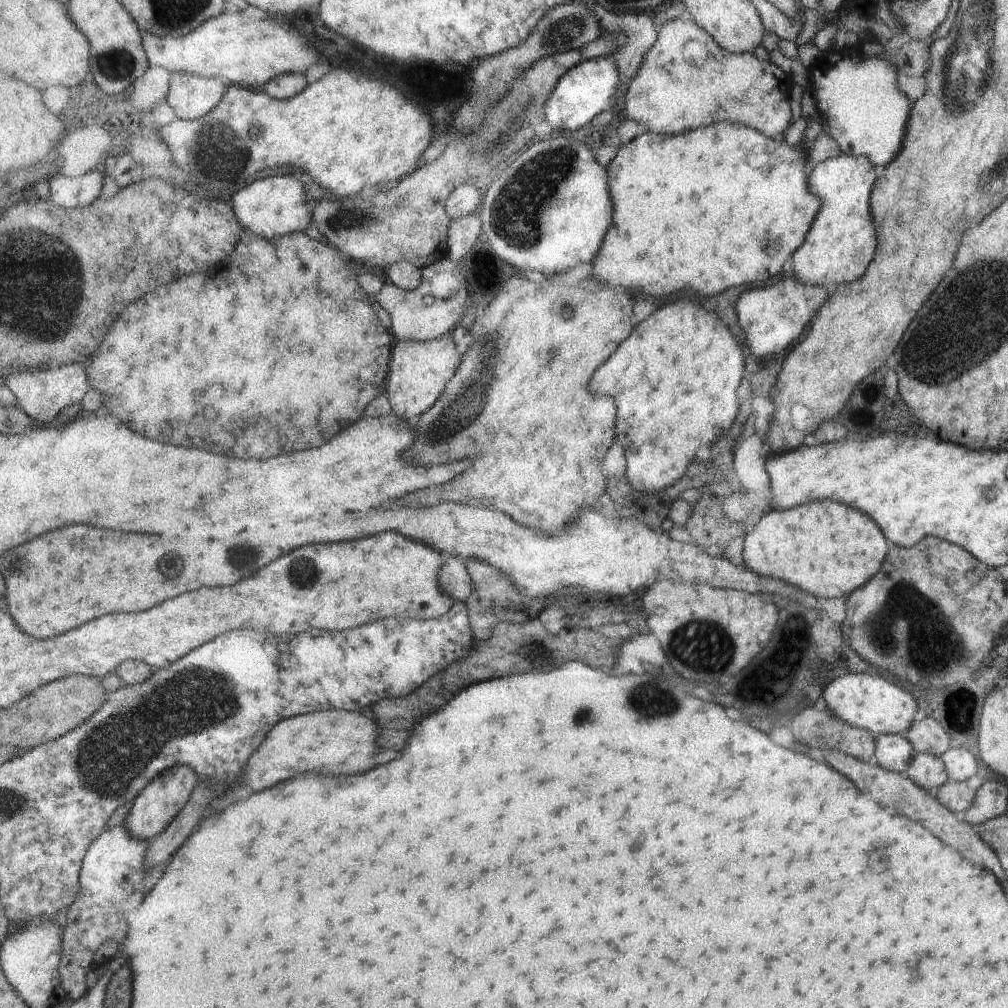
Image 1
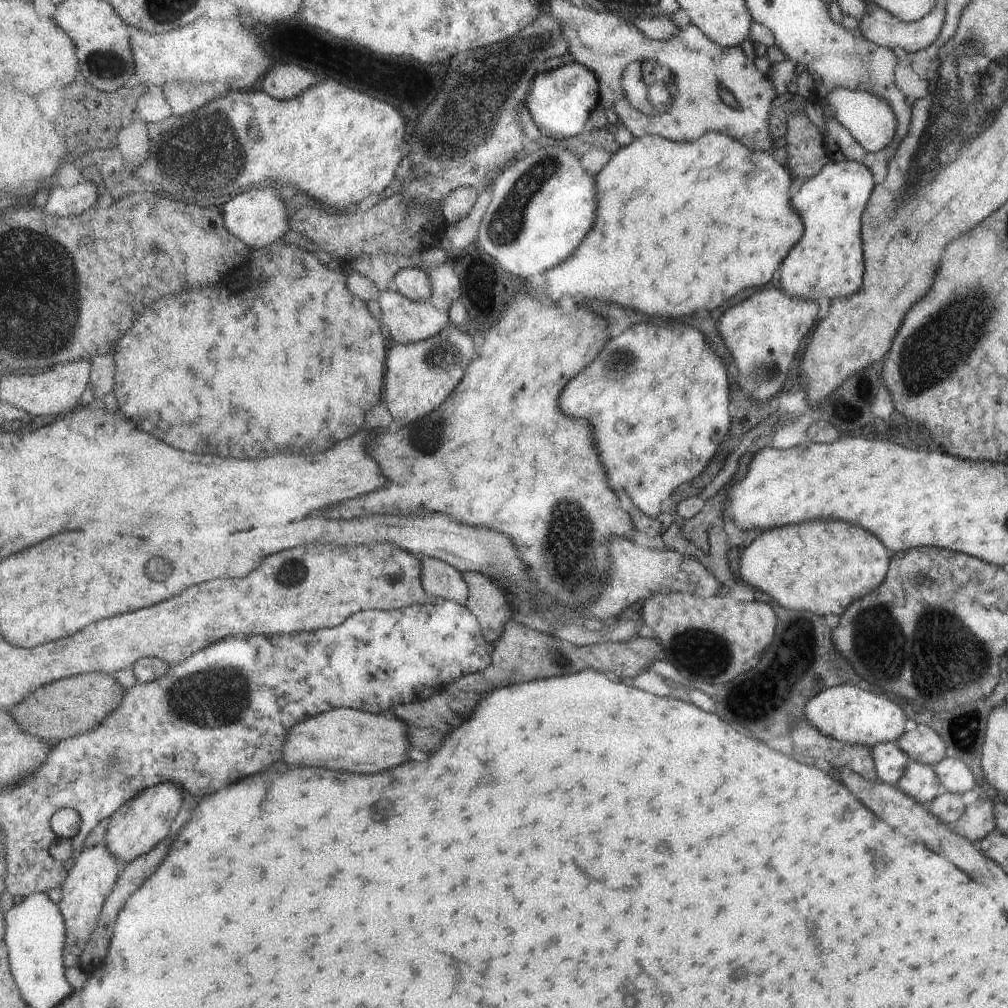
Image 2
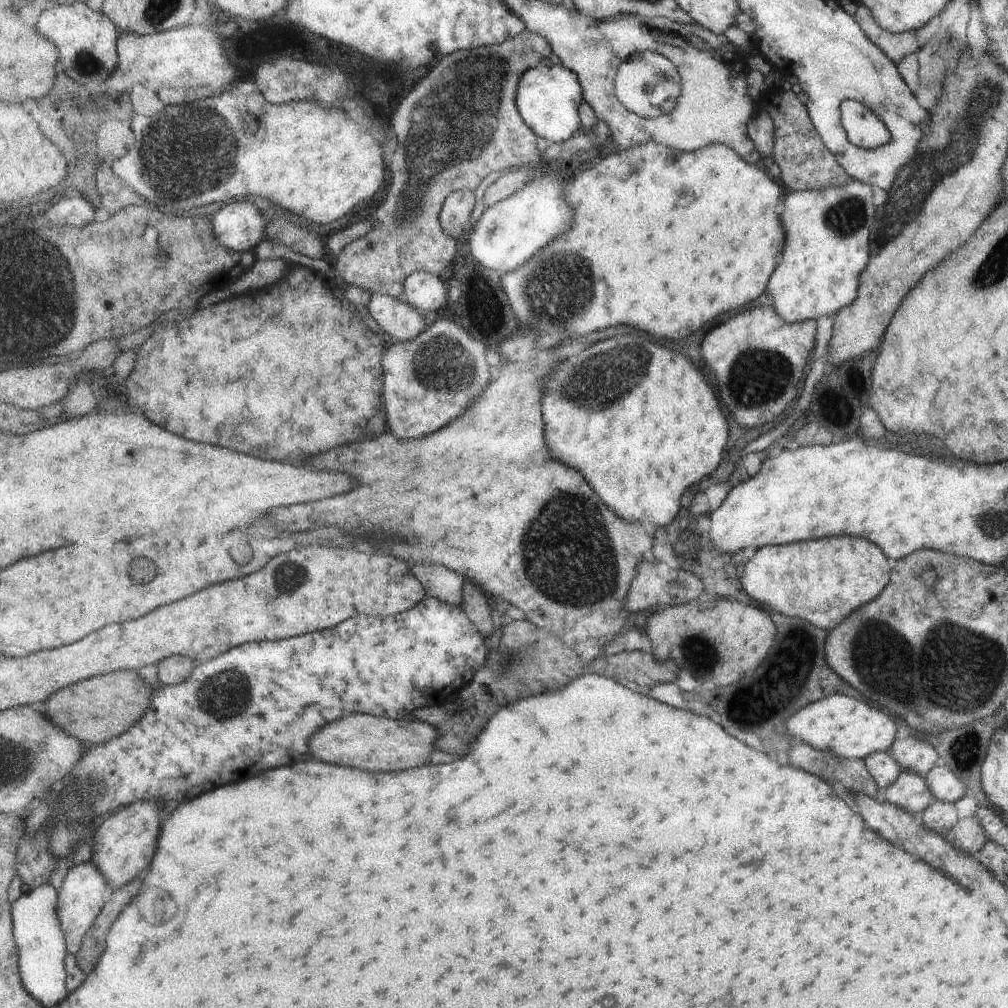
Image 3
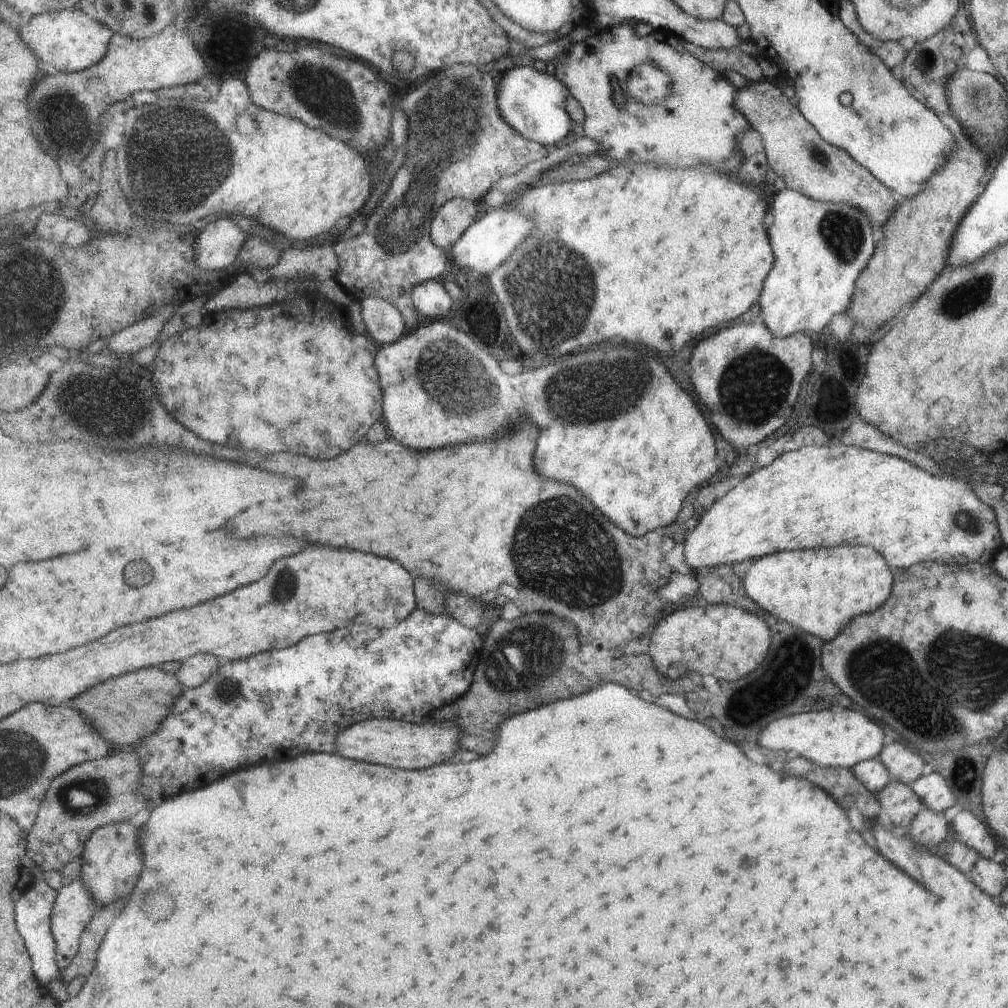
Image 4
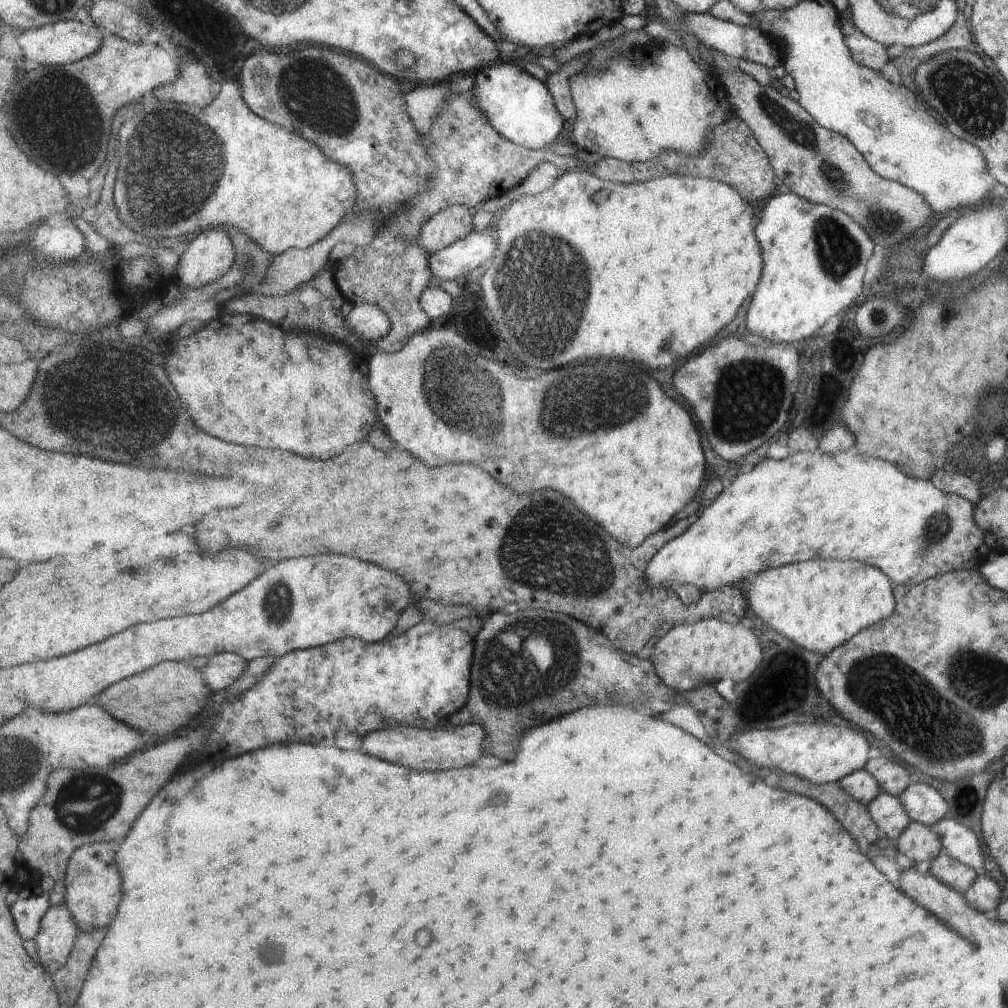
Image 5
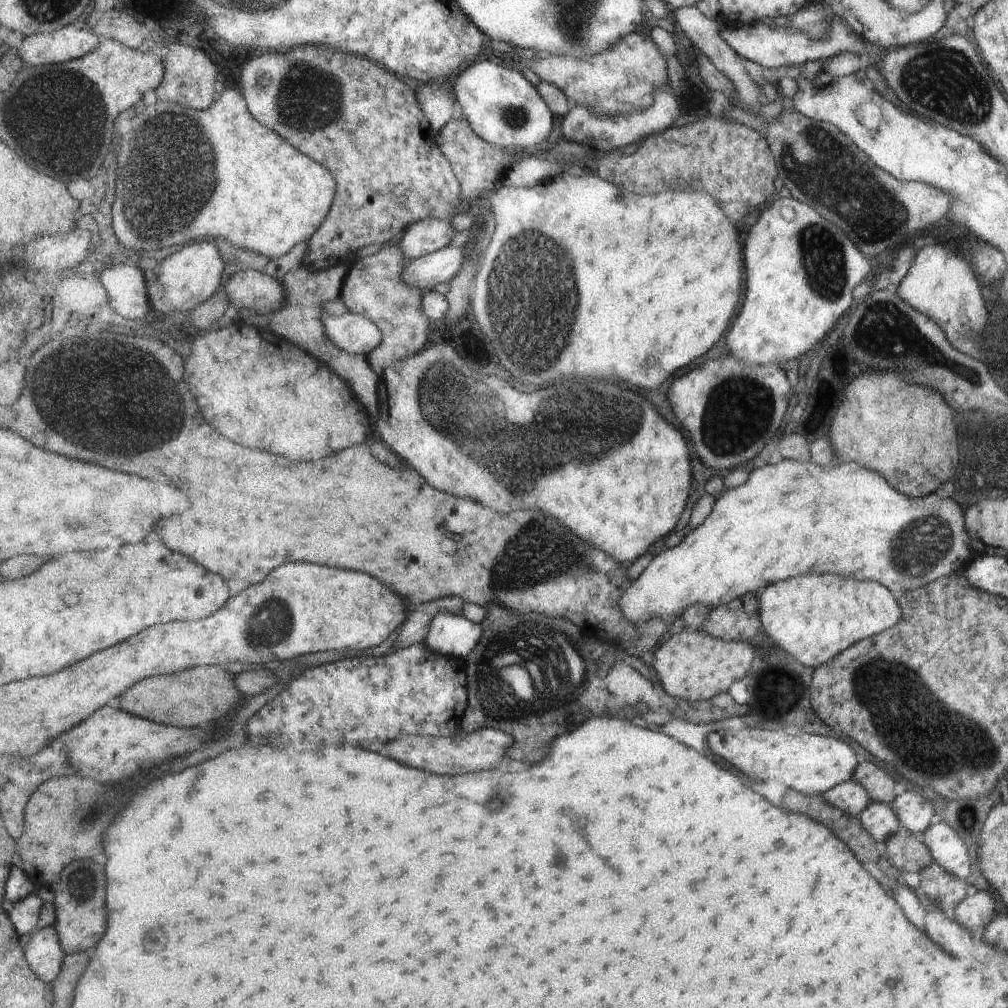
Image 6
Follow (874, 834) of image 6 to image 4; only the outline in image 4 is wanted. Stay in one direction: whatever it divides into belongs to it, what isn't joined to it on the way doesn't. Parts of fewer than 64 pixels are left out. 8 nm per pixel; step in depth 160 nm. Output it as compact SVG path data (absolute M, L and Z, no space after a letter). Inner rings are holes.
M889 780L874 797L884 813L882 818L894 827L907 828L912 818L922 809L920 800L909 790L908 785L893 780Z

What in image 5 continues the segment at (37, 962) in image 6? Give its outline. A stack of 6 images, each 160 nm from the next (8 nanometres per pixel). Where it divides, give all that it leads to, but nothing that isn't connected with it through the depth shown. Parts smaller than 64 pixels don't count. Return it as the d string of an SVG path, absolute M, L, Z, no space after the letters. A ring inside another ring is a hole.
M65 901L49 909L43 917L39 934L34 938L37 946L37 960L49 974L58 973L67 964L79 934L79 927Z

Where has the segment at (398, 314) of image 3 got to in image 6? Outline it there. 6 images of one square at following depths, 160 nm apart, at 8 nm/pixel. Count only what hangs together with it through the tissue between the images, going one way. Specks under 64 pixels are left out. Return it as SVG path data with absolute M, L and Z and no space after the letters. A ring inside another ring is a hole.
M351 312L338 317L323 313L321 322L326 338L349 354L367 356L379 348L384 337L372 320Z

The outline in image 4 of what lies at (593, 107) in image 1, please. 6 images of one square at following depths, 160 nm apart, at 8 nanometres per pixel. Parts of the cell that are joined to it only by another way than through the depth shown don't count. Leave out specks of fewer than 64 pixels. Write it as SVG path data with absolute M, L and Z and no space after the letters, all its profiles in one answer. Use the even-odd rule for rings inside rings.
M529 65L517 66L505 72L500 80L499 110L503 118L528 139L543 146L557 144L572 131L572 118L566 109L569 95L569 87L556 75L538 72Z

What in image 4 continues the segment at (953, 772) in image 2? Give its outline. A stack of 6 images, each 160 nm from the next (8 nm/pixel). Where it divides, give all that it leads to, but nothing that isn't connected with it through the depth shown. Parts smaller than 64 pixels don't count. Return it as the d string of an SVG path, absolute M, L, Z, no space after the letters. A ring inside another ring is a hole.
M937 773L921 775L908 784L908 787L920 800L922 808L934 813L943 813L946 808L951 808L956 803L953 792Z

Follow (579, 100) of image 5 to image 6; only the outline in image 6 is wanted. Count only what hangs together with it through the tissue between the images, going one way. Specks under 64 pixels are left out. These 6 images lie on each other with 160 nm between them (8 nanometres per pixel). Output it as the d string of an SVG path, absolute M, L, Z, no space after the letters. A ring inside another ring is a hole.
M669 83L667 87L658 89L656 94L655 106L641 111L641 114L633 113L630 115L622 115L621 117L613 117L611 115L595 115L588 110L588 107L572 107L572 109L564 116L562 120L562 132L561 134L569 141L575 141L578 143L584 143L585 146L596 149L601 152L605 152L606 148L612 150L623 148L623 146L629 146L637 140L641 140L643 136L649 136L649 134L655 134L667 130L675 118L679 114L690 114L692 106L695 106L697 102L691 102L687 96L682 96L681 102L675 100L675 94L671 92Z

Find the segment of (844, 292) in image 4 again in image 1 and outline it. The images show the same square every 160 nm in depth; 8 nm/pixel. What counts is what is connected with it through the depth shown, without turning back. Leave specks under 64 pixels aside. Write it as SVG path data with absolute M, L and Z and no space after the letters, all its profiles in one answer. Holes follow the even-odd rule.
M841 154L829 158L820 164L815 165L807 176L807 190L821 200L821 206L817 210L816 218L813 218L804 242L792 255L791 270L796 276L797 282L812 286L825 286L827 295L833 294L831 286L839 286L843 282L853 282L861 278L863 270L867 268L873 252L875 252L875 226L873 216L869 208L869 196L876 182L874 167L863 157Z

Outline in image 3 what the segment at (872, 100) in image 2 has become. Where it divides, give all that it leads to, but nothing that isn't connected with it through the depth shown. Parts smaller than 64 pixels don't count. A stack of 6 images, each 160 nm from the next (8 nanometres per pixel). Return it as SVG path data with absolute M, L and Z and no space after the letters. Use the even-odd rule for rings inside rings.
M845 99L839 103L839 110L843 134L853 146L870 149L889 140L885 125L863 103Z

